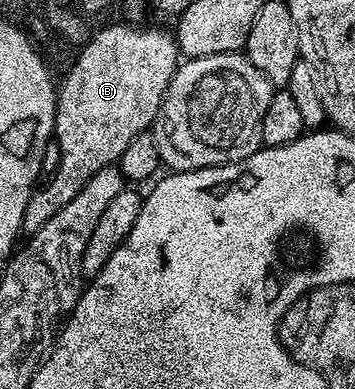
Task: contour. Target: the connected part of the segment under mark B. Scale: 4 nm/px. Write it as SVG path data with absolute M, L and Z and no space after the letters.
M115 22L105 28L98 29L94 33L94 37L90 43L85 44L82 48L82 53L78 56L73 64L69 65L66 76L66 81L61 81L60 87L57 89L56 95L58 98L58 105L54 111L55 117L60 118L60 135L56 140L56 148L58 144L58 169L51 174L47 175L42 183L35 187L34 193L28 198L28 206L24 209L24 222L22 223L22 232L27 237L35 236L40 230L40 226L44 226L44 222L48 222L48 218L52 218L52 214L56 214L56 210L60 210L64 206L68 206L68 202L72 202L72 198L76 198L76 194L80 194L80 190L84 190L84 186L97 174L100 170L117 165L118 160L124 154L124 149L127 148L128 142L132 142L132 138L136 138L142 132L147 131L157 121L158 112L162 109L162 99L168 90L168 86L174 77L174 71L177 70L180 63L180 53L178 50L177 39L173 35L170 36L166 32L161 32L158 28L129 28L126 24Z

